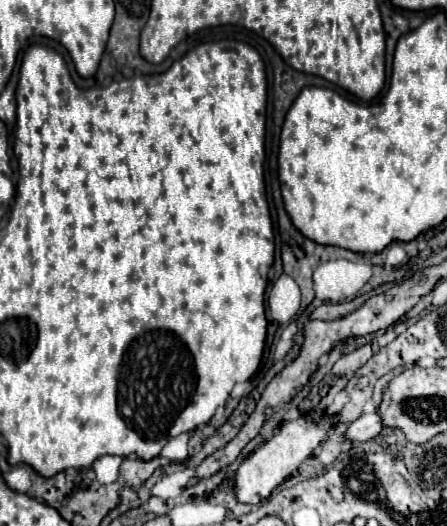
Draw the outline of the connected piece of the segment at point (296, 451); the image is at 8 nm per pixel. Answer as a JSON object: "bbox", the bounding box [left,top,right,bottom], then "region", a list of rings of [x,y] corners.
{"bbox":[234,417,326,505],"region":[[[298,417],[296,421],[288,421],[280,427],[280,431],[268,439],[256,453],[252,453],[236,471],[234,477],[234,495],[238,503],[246,505],[258,505],[262,499],[266,499],[274,487],[284,483],[306,457],[312,455],[312,451],[322,443],[326,437],[326,427],[316,421],[308,421],[306,417]]]}

